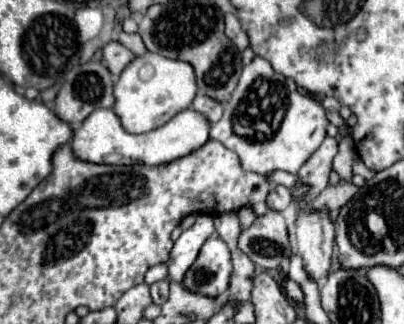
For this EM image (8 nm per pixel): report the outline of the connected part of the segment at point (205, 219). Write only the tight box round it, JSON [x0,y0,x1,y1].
[167,214,215,280]

